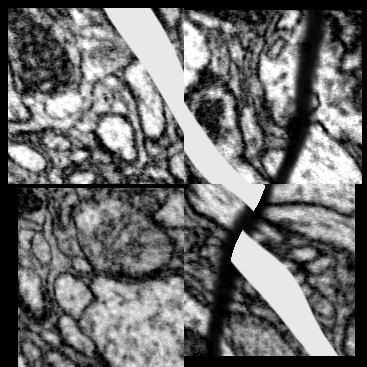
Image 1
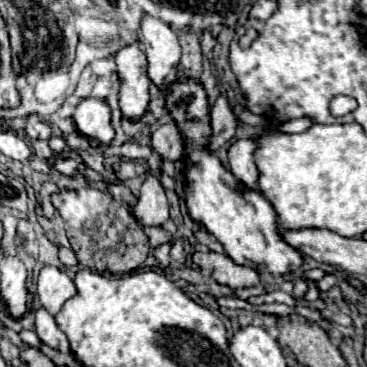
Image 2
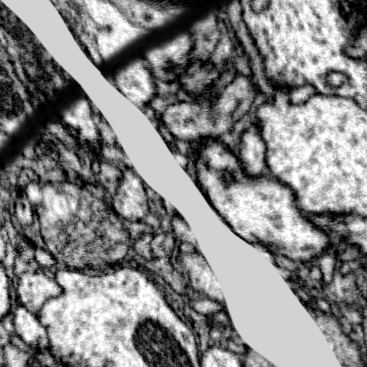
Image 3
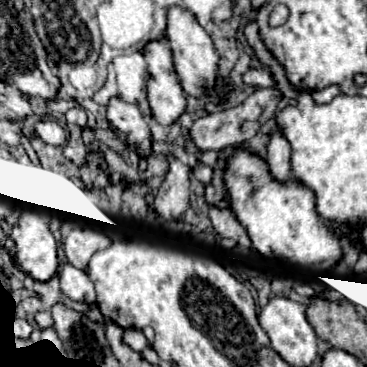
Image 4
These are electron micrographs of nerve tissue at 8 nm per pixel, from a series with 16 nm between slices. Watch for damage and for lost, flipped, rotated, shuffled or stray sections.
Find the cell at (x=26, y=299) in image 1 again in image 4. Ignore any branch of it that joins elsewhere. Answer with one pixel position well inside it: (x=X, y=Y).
(x=36, y=250)

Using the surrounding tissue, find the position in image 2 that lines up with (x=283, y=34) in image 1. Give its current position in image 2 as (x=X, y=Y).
(x=254, y=25)

